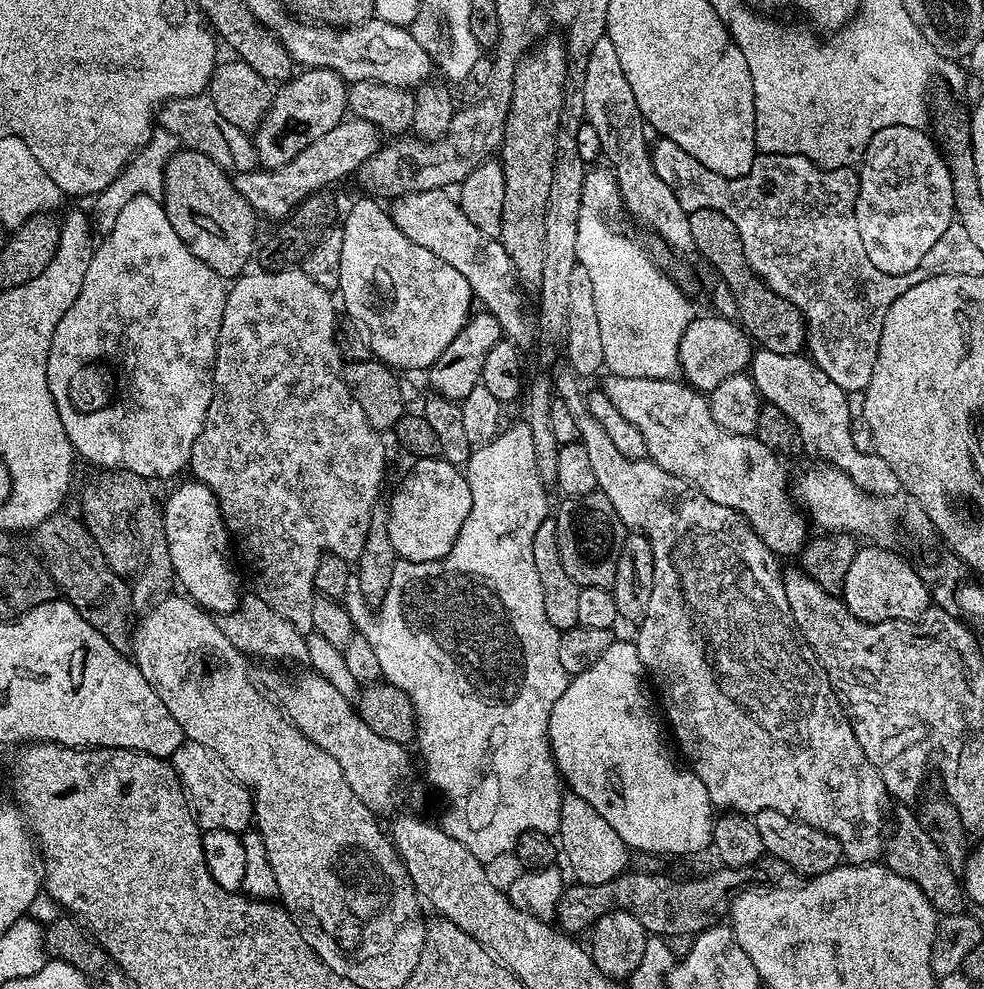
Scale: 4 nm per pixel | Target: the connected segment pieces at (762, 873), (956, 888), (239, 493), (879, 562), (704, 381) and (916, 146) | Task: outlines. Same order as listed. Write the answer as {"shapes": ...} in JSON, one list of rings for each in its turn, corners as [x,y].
{"shapes":[[[[759,856],[745,868],[717,867],[717,872],[702,876],[698,880],[670,880],[656,872],[632,872],[625,870],[620,876],[602,885],[586,885],[572,882],[565,887],[562,898],[556,907],[555,919],[559,927],[569,934],[587,933],[602,914],[614,911],[629,912],[642,922],[644,931],[656,938],[673,938],[688,936],[695,938],[699,932],[715,928],[720,920],[729,915],[732,904],[740,897],[741,892],[749,887],[791,888],[797,883],[798,874],[782,858]]],[[[915,811],[902,813],[900,821],[893,828],[891,825],[890,835],[886,840],[884,862],[896,874],[910,878],[919,886],[926,894],[926,898],[930,899],[937,913],[952,915],[965,911],[966,895],[961,886],[961,879],[956,872],[950,869],[946,856],[942,854],[942,850],[938,850],[934,838],[930,838],[930,834],[926,834],[926,830],[922,830]]],[[[300,266],[268,270],[272,272],[252,271],[245,271],[235,277],[228,288],[226,310],[222,310],[222,330],[218,334],[218,350],[212,371],[214,394],[210,402],[210,410],[206,410],[206,422],[202,426],[202,434],[198,434],[198,442],[194,442],[190,472],[214,494],[235,547],[236,544],[240,547],[245,562],[252,567],[252,572],[256,575],[255,595],[262,597],[270,606],[274,606],[274,610],[278,610],[278,614],[282,614],[282,618],[286,618],[290,626],[307,634],[313,631],[314,602],[318,599],[314,574],[318,570],[320,561],[330,555],[356,562],[362,554],[362,546],[366,546],[366,530],[370,530],[372,511],[381,499],[380,483],[384,480],[385,437],[377,432],[374,426],[370,426],[366,414],[362,414],[362,406],[358,406],[354,394],[344,380],[340,351],[336,345],[338,304],[333,293],[329,289],[318,286],[318,282],[307,276]]],[[[888,546],[864,547],[868,548],[851,553],[846,570],[842,599],[850,614],[867,624],[877,624],[887,620],[916,620],[928,611],[933,603],[932,595],[918,568],[916,572],[910,561],[884,548]]],[[[724,314],[697,315],[686,326],[680,343],[679,371],[698,392],[710,394],[726,378],[744,372],[752,363],[753,341],[735,319]]],[[[886,126],[870,138],[864,148],[864,155],[858,164],[860,185],[856,199],[856,221],[858,235],[862,237],[860,248],[866,250],[866,258],[878,266],[887,276],[914,270],[926,258],[926,250],[946,234],[956,216],[954,190],[951,188],[951,174],[947,159],[941,149],[927,136],[924,128],[910,126]]]]}

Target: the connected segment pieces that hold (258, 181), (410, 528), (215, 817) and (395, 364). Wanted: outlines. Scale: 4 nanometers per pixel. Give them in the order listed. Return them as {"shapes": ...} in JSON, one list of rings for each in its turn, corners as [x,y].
{"shapes":[[[[345,118],[334,130],[322,134],[315,142],[310,142],[298,158],[291,160],[286,166],[273,170],[253,170],[237,172],[234,183],[238,194],[250,202],[250,206],[261,217],[269,216],[275,222],[283,221],[293,208],[311,196],[313,192],[327,189],[327,184],[336,184],[343,176],[348,176],[360,169],[368,158],[381,148],[382,133],[370,122],[355,118]]],[[[420,458],[387,501],[390,542],[401,560],[425,564],[443,560],[454,546],[466,518],[472,499],[467,475],[457,465],[441,458]]],[[[189,739],[181,741],[178,750],[170,757],[170,763],[179,774],[180,784],[184,787],[201,829],[228,829],[242,834],[251,827],[255,815],[251,789],[216,763],[212,753],[201,743]]],[[[379,199],[356,200],[348,212],[344,224],[342,220],[342,254],[340,255],[340,287],[338,289],[342,308],[372,336],[372,355],[393,370],[420,372],[432,367],[442,350],[458,338],[458,330],[466,326],[468,317],[473,315],[474,297],[470,282],[454,270],[447,262],[442,262],[438,254],[430,254],[426,246],[410,242],[402,230],[392,221],[391,211]]]]}

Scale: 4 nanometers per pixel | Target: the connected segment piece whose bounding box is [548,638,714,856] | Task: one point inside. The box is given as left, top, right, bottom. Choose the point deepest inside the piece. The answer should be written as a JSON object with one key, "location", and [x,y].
{"location":[607,735]}

